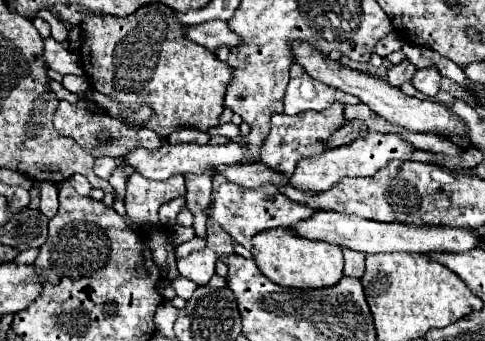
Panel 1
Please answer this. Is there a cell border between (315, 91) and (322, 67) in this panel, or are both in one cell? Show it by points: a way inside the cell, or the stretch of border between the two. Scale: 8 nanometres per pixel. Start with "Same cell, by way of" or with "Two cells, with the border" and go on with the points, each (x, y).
Two cells, with the border (306, 73), (314, 81), (321, 81), (323, 84), (327, 84), (327, 86), (342, 90), (347, 94), (352, 94), (360, 101)

